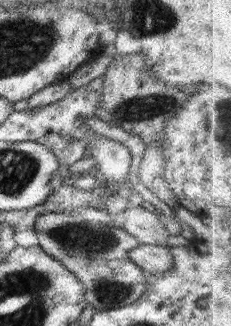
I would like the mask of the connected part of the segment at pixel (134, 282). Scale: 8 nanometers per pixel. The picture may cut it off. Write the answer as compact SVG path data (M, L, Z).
M46 212L45 214L39 215L37 219L35 219L35 229L37 229L37 237L39 239L39 248L43 251L46 251L51 257L57 259L65 265L71 273L74 273L77 276L77 279L83 283L85 287L85 299L89 305L92 305L96 310L110 310L115 308L123 308L134 301L137 301L146 292L147 289L147 279L148 275L144 272L141 267L137 266L135 262L131 261L129 251L135 250L136 247L139 245L139 241L135 239L132 235L129 235L123 228L116 228L115 226L111 225L110 223L104 222L97 222L95 220L84 219L83 216L79 212L75 213L56 213L56 212Z

